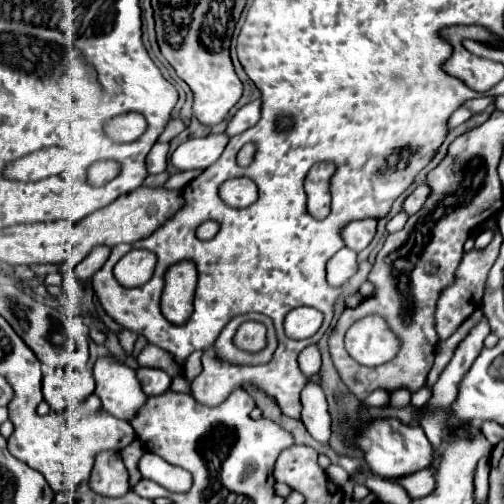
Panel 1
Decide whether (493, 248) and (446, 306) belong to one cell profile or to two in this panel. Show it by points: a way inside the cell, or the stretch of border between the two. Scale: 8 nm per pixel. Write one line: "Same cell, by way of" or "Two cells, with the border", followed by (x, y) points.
Same cell, by way of (448, 299)

